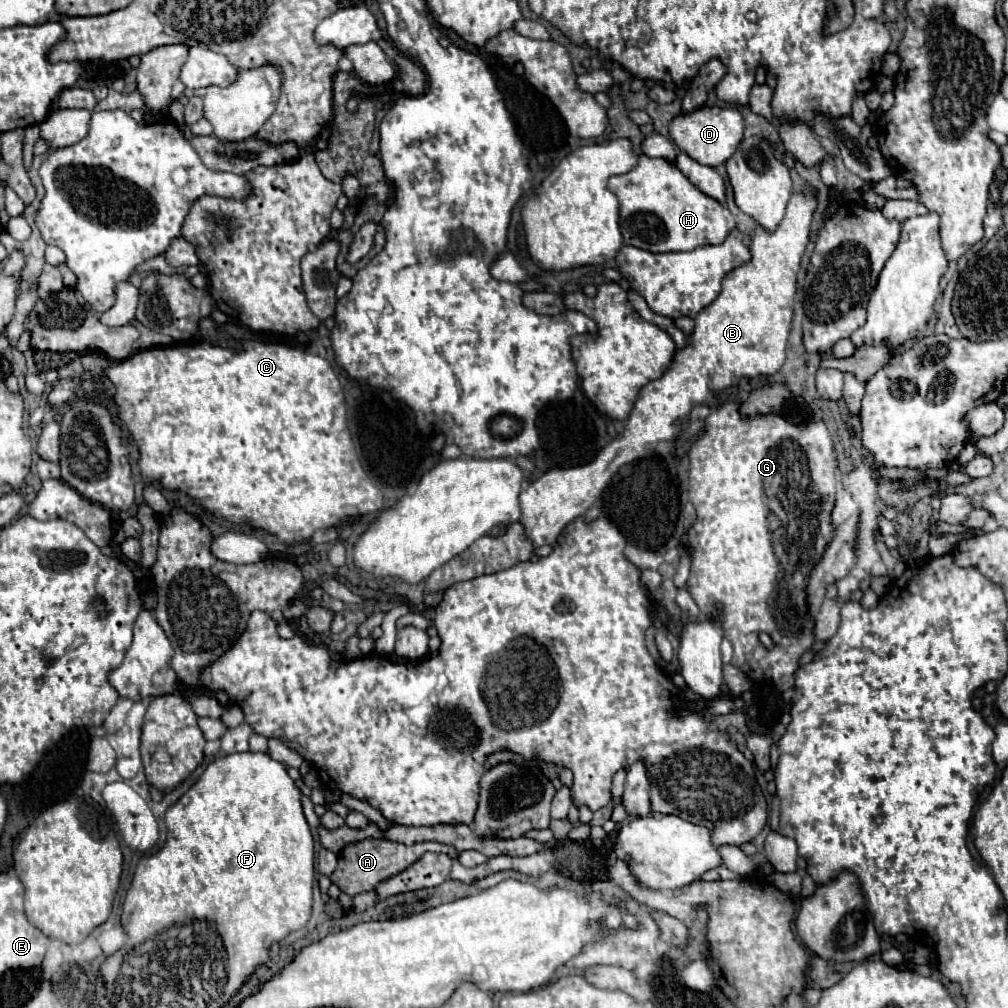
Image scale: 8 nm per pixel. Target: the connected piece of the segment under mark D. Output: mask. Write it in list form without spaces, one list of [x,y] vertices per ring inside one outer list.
[[[701,107],[695,109],[693,113],[679,115],[673,119],[671,129],[669,129],[671,139],[675,145],[685,151],[691,159],[695,159],[701,165],[707,167],[717,167],[723,165],[737,149],[737,145],[743,139],[743,117],[739,111],[731,109],[719,109],[719,107]]]

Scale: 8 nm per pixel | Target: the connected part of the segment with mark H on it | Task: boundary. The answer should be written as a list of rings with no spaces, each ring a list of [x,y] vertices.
[[[639,155],[637,165],[629,173],[615,175],[607,181],[607,189],[611,189],[611,193],[615,193],[615,197],[619,199],[619,229],[621,229],[623,241],[639,249],[649,249],[653,253],[693,251],[703,245],[723,243],[729,231],[735,227],[735,219],[727,209],[727,205],[701,193],[671,161],[661,157]]]

